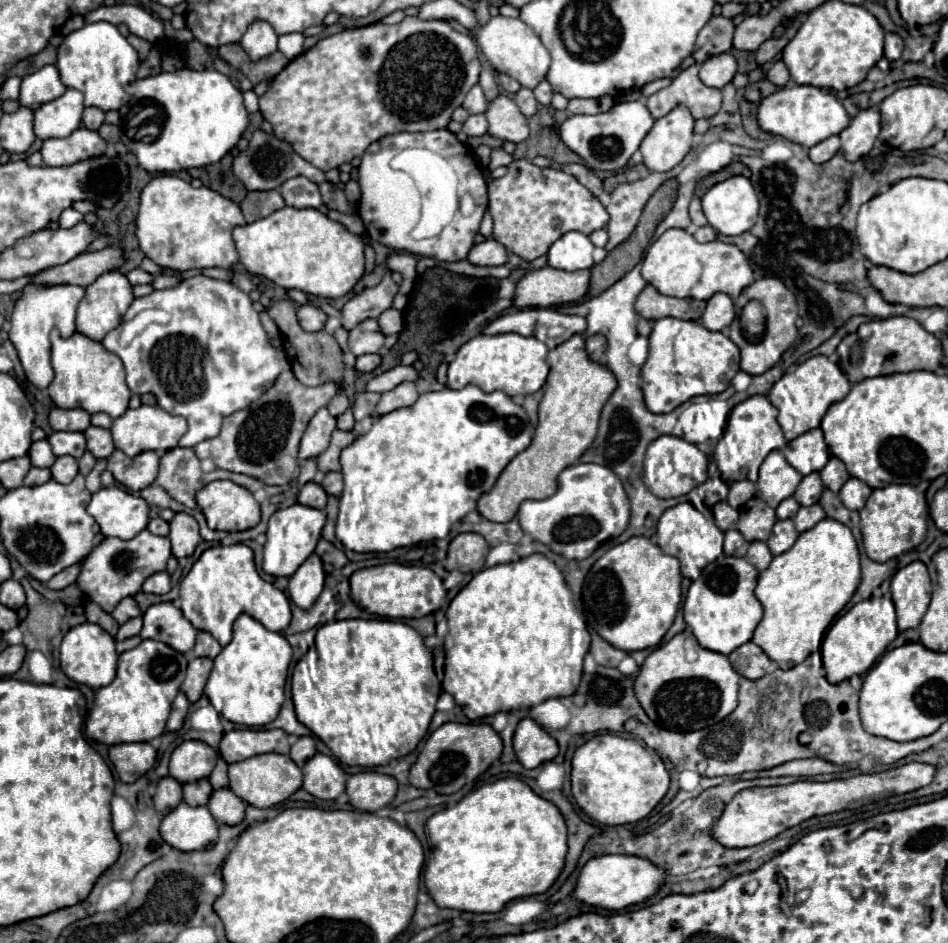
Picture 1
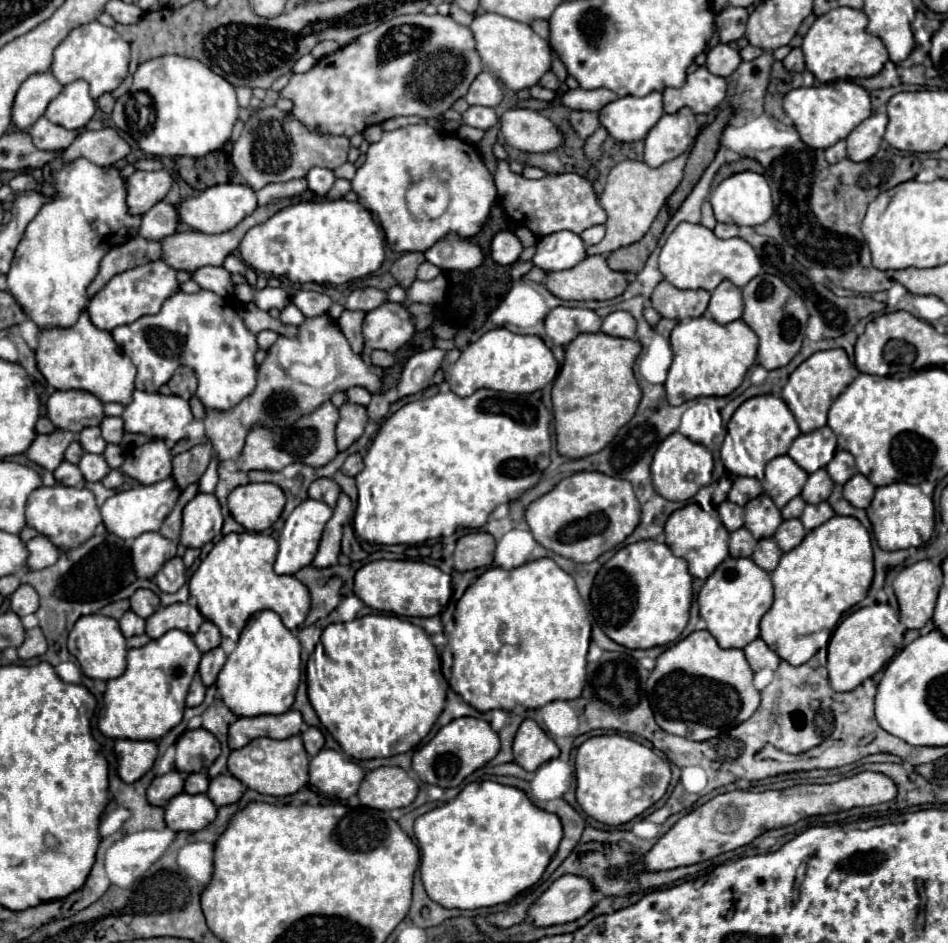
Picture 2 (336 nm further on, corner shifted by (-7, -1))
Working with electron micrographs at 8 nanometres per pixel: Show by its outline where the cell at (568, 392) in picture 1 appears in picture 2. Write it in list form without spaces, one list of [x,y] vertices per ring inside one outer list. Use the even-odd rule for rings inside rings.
[[[582,333],[564,351],[566,359],[552,387],[556,447],[562,457],[580,459],[602,451],[636,413],[642,395],[632,365],[640,343],[606,333]]]

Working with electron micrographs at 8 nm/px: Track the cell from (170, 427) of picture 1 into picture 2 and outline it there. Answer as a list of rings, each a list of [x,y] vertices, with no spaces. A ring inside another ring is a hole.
[[[134,391],[134,399],[130,405],[126,405],[122,419],[124,419],[124,431],[128,433],[142,433],[146,437],[158,437],[170,443],[178,443],[188,437],[188,425],[192,423],[194,417],[192,417],[188,401],[184,401],[182,397]]]

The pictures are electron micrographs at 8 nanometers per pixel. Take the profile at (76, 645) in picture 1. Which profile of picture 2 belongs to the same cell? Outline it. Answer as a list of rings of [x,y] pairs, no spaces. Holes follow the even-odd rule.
[[[100,613],[80,617],[68,635],[68,651],[78,659],[82,671],[90,679],[116,679],[126,669],[126,639],[118,629],[118,621]]]

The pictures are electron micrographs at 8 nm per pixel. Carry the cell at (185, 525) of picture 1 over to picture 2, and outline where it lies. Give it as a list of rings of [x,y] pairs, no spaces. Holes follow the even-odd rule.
[[[198,493],[184,507],[182,519],[184,523],[182,523],[180,543],[184,547],[202,547],[220,535],[222,513],[220,513],[220,503],[214,495]]]

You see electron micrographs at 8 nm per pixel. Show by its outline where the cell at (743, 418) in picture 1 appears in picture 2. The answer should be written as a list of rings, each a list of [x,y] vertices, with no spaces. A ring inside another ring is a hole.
[[[758,395],[744,401],[728,423],[728,435],[722,443],[722,461],[726,469],[740,477],[764,479],[764,467],[774,457],[786,455],[792,441],[800,435],[798,423],[788,405],[776,395]]]

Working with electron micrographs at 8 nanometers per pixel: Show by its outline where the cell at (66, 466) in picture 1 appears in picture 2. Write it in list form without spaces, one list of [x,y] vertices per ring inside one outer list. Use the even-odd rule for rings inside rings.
[[[84,453],[78,467],[80,467],[86,481],[102,481],[102,477],[106,477],[106,473],[110,471],[104,457],[102,455],[92,455],[92,453]]]

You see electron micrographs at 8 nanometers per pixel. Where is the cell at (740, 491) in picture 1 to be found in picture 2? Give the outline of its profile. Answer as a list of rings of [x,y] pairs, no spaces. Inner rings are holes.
[[[736,477],[732,483],[732,489],[728,493],[728,499],[740,507],[744,507],[750,499],[758,497],[762,493],[762,485],[758,479],[752,477]]]

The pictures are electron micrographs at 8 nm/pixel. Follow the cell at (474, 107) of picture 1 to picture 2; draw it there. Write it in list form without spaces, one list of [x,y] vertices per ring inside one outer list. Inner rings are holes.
[[[480,73],[474,83],[468,89],[466,95],[468,105],[484,105],[484,107],[496,107],[502,101],[502,89],[500,83],[494,75],[490,73]]]

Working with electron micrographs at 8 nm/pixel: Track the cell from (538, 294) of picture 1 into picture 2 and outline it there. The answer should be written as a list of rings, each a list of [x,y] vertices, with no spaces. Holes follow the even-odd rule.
[[[602,255],[586,257],[576,267],[566,269],[566,271],[550,271],[548,279],[546,279],[546,289],[562,301],[590,301],[590,299],[606,301],[606,299],[614,299],[614,297],[624,293],[626,285],[628,285],[628,273],[612,271],[606,265],[606,259]]]

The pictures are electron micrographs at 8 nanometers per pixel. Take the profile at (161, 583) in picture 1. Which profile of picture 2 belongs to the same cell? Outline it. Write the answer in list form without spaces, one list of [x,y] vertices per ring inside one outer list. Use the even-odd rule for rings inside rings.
[[[174,557],[166,565],[162,565],[162,569],[156,573],[154,581],[160,587],[160,591],[176,593],[186,583],[186,569],[184,569],[182,559]]]

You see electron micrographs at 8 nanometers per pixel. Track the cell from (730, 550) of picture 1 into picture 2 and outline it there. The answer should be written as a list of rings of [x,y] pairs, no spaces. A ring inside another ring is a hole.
[[[738,529],[732,531],[728,540],[729,555],[730,557],[750,557],[754,553],[756,547],[756,539],[750,535],[748,529]]]

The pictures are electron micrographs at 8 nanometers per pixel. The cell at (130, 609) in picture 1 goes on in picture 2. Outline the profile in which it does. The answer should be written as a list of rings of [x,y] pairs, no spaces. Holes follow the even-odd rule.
[[[138,589],[138,591],[130,597],[130,609],[132,609],[138,617],[142,617],[142,619],[150,617],[158,607],[160,607],[160,599],[156,597],[156,593],[152,593],[152,591],[148,591],[148,589]]]

